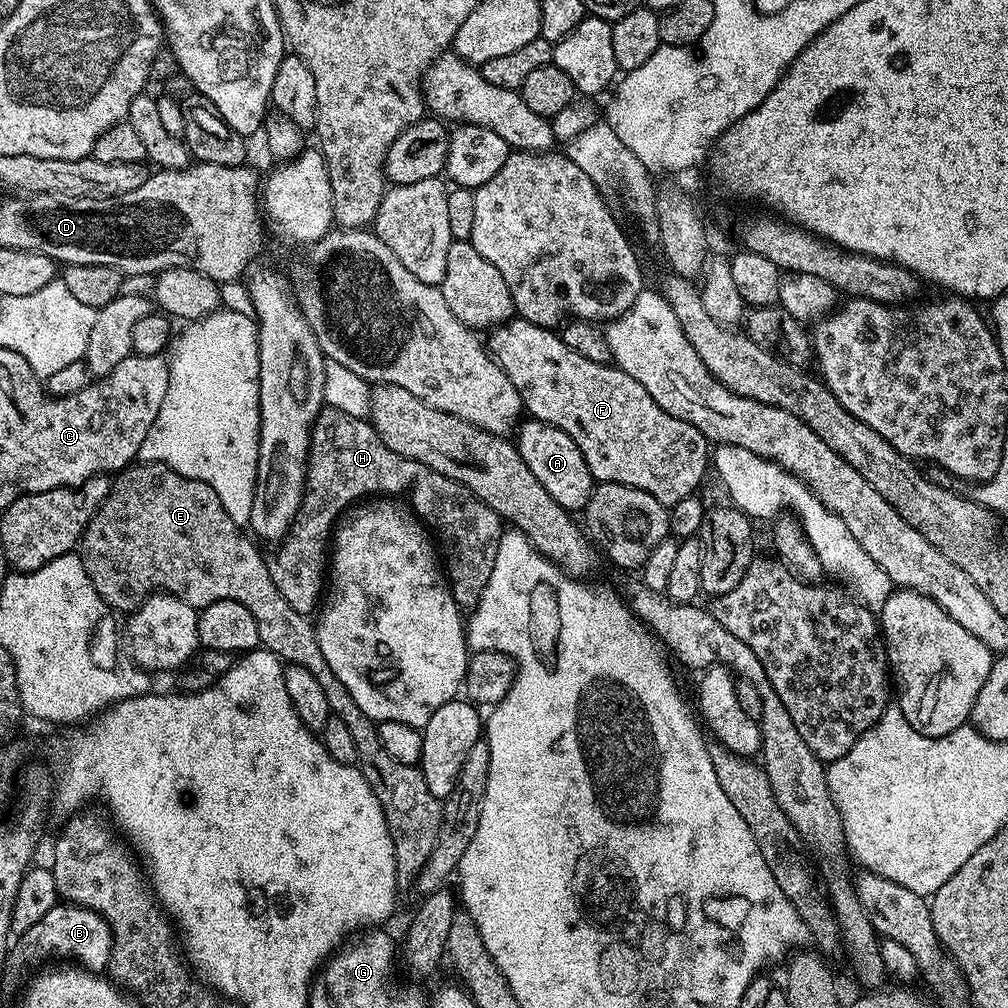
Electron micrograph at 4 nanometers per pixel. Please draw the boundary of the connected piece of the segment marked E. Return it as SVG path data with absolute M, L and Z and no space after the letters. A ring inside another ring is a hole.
M133 462L112 480L112 488L107 498L100 503L100 508L80 535L78 555L82 566L86 566L86 574L90 574L94 590L98 590L108 607L117 613L135 612L153 592L161 590L185 600L190 607L197 610L219 600L233 600L246 606L246 610L254 614L263 651L273 652L285 665L302 666L310 674L314 674L314 678L318 678L319 685L326 693L326 702L330 702L332 715L346 722L358 750L356 764L366 782L370 782L374 798L378 798L382 806L382 814L386 818L386 826L390 830L394 846L396 887L400 890L411 889L416 875L422 870L422 866L426 866L426 858L430 858L430 850L434 850L434 842L438 842L442 801L430 794L426 787L426 778L417 765L398 762L398 758L390 758L390 754L386 754L382 738L378 738L377 721L362 714L358 702L354 702L354 697L350 695L350 690L346 690L346 686L338 682L338 674L330 670L330 662L326 662L322 655L322 646L318 646L313 621L305 613L294 610L294 606L290 606L290 602L286 602L286 598L278 594L278 586L274 586L274 578L270 578L268 560L260 557L259 550L252 545L253 537L244 531L241 525L234 522L234 518L230 518L230 514L226 514L218 494L210 486L206 486L206 482L186 478L165 464Z

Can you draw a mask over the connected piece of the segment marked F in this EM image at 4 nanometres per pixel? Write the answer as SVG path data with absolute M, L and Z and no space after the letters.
M513 318L491 329L489 336L492 337L486 340L486 347L506 378L514 382L514 390L518 390L524 403L524 412L531 419L570 434L578 450L582 450L586 466L590 466L593 481L618 482L646 490L646 494L654 494L654 498L665 506L682 502L682 498L697 491L696 487L704 480L704 471L710 468L710 441L690 426L690 422L682 422L682 418L666 414L666 410L662 410L662 406L646 394L642 382L634 382L630 374L611 363L599 364L582 357L566 346L553 329L543 328L534 322Z

